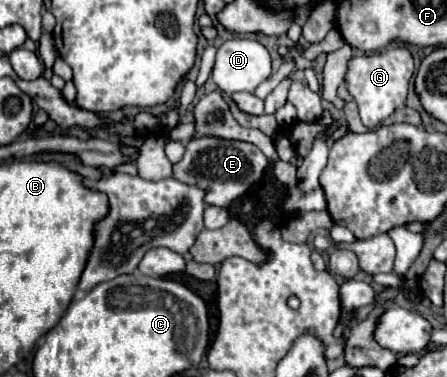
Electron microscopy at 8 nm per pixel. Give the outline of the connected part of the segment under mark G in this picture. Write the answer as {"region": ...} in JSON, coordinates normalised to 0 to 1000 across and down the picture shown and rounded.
{"region":[[[872,122],[828,149],[792,149],[783,159],[774,223],[779,223],[779,244],[792,255],[801,276],[805,313],[819,340],[841,340],[850,318],[859,318],[890,281],[904,276],[922,196],[926,196],[926,159],[904,122]]]}

